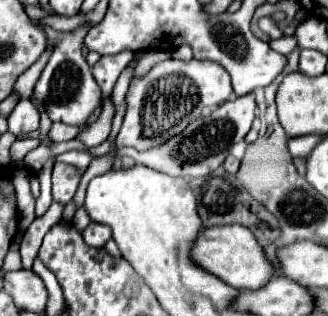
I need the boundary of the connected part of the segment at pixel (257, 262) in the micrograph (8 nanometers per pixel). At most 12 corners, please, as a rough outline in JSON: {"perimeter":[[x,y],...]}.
{"perimeter":[[207,227],[193,261],[235,289],[277,277],[255,235]]}

